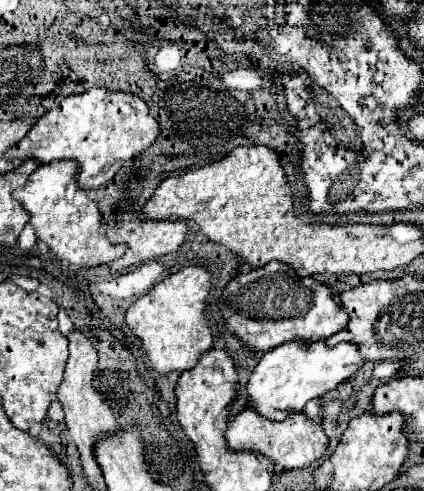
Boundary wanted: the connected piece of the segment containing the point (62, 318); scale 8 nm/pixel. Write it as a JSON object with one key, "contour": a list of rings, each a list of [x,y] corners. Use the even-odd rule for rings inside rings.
{"contour":[[[59,307],[57,318],[59,321],[58,328],[64,336],[67,336],[75,329],[73,322],[70,320],[64,308]]]}

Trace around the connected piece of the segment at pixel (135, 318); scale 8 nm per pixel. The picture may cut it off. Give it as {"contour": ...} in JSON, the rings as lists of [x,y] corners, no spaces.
{"contour":[[[188,266],[164,278],[126,310],[126,322],[130,330],[142,340],[142,348],[148,356],[150,366],[160,374],[194,368],[198,358],[212,348],[212,332],[208,320],[204,318],[204,306],[210,286],[210,274],[206,268]]]}

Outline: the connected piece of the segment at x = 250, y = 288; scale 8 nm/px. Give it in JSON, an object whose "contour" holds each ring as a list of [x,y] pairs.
{"contour":[[[268,262],[258,270],[236,274],[222,290],[218,308],[226,328],[256,352],[272,350],[290,340],[326,340],[348,322],[348,314],[340,308],[326,284],[314,278],[298,278],[296,272],[282,262]]]}

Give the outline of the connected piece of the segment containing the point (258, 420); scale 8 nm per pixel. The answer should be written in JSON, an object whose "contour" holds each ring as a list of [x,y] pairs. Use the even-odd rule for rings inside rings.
{"contour":[[[246,408],[232,422],[228,422],[226,444],[234,452],[262,454],[270,458],[274,464],[278,464],[282,470],[294,470],[294,468],[306,468],[314,460],[318,460],[326,452],[328,436],[324,434],[320,424],[312,422],[302,412],[290,414],[282,422],[274,422],[274,420],[266,420],[260,414],[256,414],[254,408]]]}

